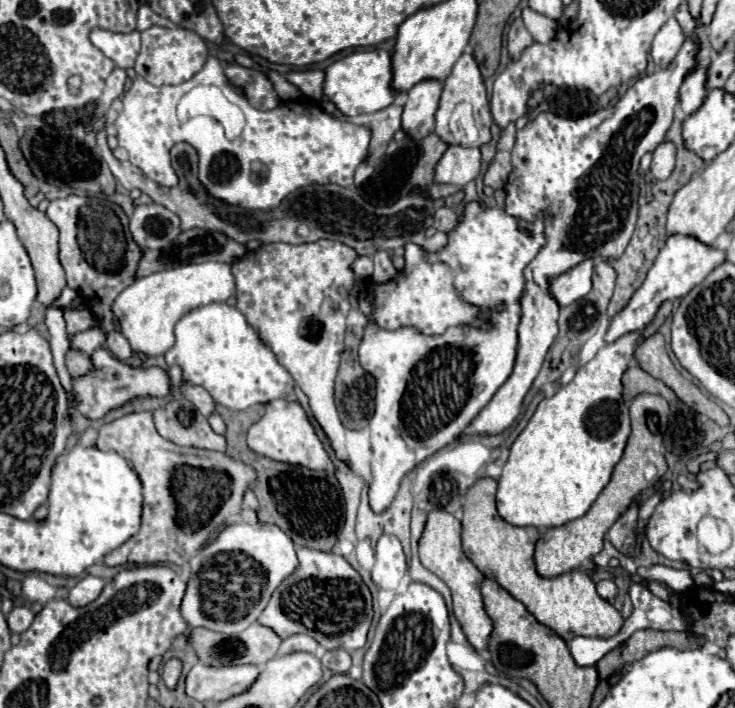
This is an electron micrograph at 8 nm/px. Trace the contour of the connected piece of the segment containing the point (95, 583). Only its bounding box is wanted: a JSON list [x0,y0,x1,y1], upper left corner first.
[68,574,104,606]

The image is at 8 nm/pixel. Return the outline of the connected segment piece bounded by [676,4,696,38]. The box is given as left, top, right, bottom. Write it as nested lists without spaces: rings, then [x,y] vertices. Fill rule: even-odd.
[[[682,4],[682,6],[680,6],[680,10],[678,10],[678,14],[676,14],[676,20],[678,20],[678,24],[682,26],[684,36],[686,36],[686,38],[690,38],[696,22],[694,22],[694,18],[690,16],[690,12],[688,12],[688,6],[686,6],[686,4]]]

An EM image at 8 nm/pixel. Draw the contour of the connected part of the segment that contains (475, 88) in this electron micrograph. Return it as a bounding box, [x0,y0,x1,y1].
[434,50,490,146]

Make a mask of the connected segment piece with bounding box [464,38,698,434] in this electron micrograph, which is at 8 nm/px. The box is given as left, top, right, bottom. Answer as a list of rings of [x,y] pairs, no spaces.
[[[694,38],[686,40],[680,48],[678,56],[672,60],[672,64],[660,72],[646,74],[638,78],[626,94],[614,104],[612,114],[608,116],[608,130],[604,132],[600,126],[592,128],[592,122],[588,120],[566,120],[564,116],[552,114],[552,112],[540,112],[534,120],[530,120],[522,130],[516,132],[516,144],[512,150],[512,172],[506,182],[506,204],[504,210],[520,218],[524,222],[534,222],[540,212],[546,214],[544,220],[544,236],[546,244],[540,248],[536,258],[524,268],[524,292],[520,300],[520,324],[518,324],[518,350],[516,350],[516,362],[514,370],[508,376],[508,380],[498,388],[498,392],[492,396],[492,400],[482,408],[482,412],[472,420],[472,424],[464,430],[464,434],[498,434],[506,430],[516,416],[520,414],[522,400],[526,392],[530,390],[534,378],[538,376],[542,362],[548,354],[548,348],[552,346],[556,334],[558,334],[558,303],[550,292],[548,284],[554,276],[574,268],[582,260],[588,258],[604,258],[606,262],[614,262],[622,256],[624,248],[628,246],[636,218],[638,218],[638,166],[640,158],[646,152],[652,152],[666,136],[666,130],[672,124],[674,118],[674,106],[678,102],[678,88],[684,82],[684,76],[694,68],[696,64],[696,52],[698,44]]]

